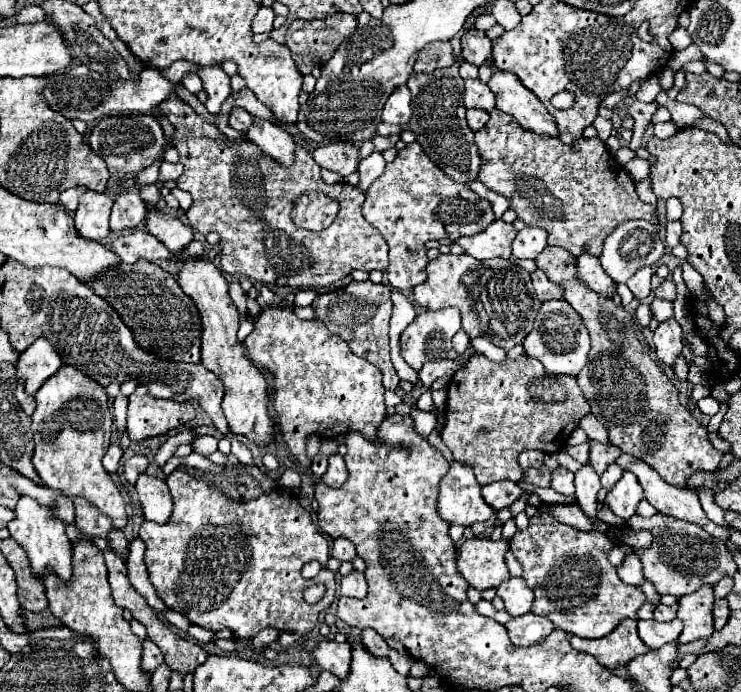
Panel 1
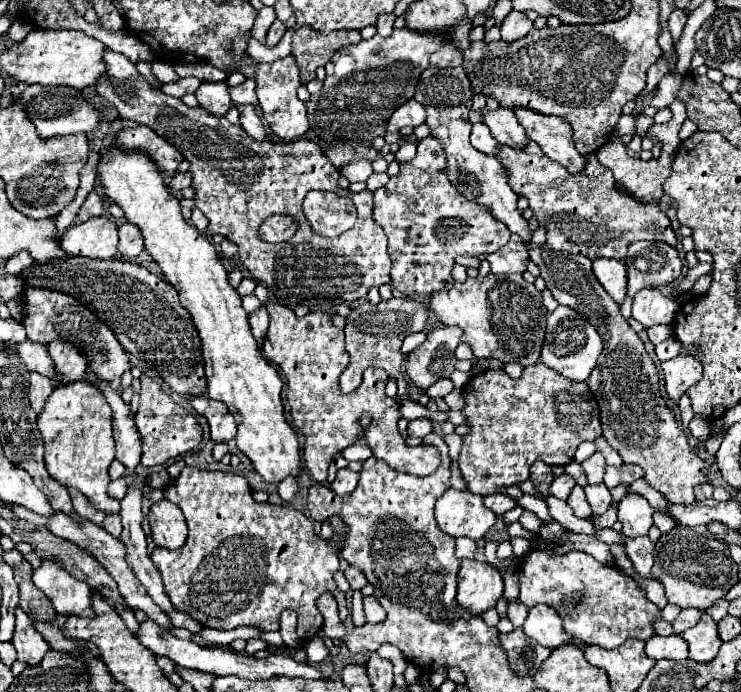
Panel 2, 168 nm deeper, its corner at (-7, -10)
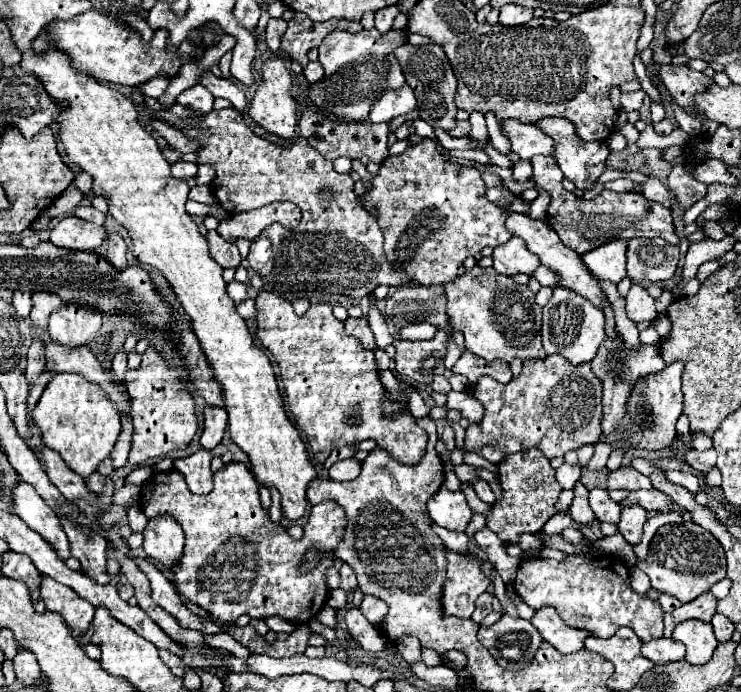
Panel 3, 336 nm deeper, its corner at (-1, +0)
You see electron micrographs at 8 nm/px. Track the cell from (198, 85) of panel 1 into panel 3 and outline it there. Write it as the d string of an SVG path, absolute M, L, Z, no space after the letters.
M160 76L160 78L152 78L152 80L144 82L144 84L138 84L136 88L138 88L140 94L156 98L156 96L162 96L164 94L166 86L168 86L168 78L166 76Z

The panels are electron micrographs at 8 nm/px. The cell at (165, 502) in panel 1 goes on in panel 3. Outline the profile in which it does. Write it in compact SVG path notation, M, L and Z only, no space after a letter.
M158 516L148 522L144 530L144 552L148 558L158 560L166 568L174 568L182 558L184 532L172 516Z

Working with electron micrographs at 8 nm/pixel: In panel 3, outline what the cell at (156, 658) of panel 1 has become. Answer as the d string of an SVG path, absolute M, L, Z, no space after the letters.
M160 650L160 658L162 658L162 662L170 668L170 672L174 672L176 676L184 676L184 672L186 672L186 666L184 666L184 662L176 656L176 654L172 654L172 652L168 652L168 650Z

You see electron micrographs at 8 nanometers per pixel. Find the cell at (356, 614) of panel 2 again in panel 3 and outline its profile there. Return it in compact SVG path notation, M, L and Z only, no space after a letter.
M354 606L346 610L346 626L352 638L368 652L382 652L386 648L384 636L378 628L372 628L372 624L362 616L362 612Z

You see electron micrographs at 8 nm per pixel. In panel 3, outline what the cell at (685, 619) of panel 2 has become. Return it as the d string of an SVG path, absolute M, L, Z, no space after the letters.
M704 592L696 600L686 602L678 610L672 612L676 624L684 622L684 620L690 620L690 618L696 618L696 620L702 620L702 622L710 622L714 614L716 614L716 598L714 598L712 592Z

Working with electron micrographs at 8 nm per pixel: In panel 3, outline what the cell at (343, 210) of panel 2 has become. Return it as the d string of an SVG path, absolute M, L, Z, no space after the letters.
M424 140L424 142L420 142L420 144L414 144L414 146L410 146L410 148L406 148L402 154L398 154L398 156L388 156L382 164L380 164L380 172L376 174L376 178L374 178L374 186L372 186L372 190L369 190L366 195L359 196L359 199L364 198L366 196L366 200L370 200L370 202L374 202L376 206L378 206L378 212L380 212L380 216L378 216L378 226L380 226L380 230L382 230L382 234L384 234L384 252L386 252L386 258L388 258L388 262L392 264L392 268L394 270L398 270L398 272L404 272L404 274L408 274L414 282L418 282L418 284L422 284L422 286L432 286L432 284L448 284L448 282L452 282L454 278L456 278L456 270L458 270L458 266L468 258L468 256L474 256L474 254L478 254L482 248L486 248L486 246L500 246L500 244L504 244L504 242L508 242L510 238L512 238L512 234L508 232L508 228L506 228L506 218L508 218L508 212L504 210L504 208L498 208L498 206L494 206L492 202L488 202L486 200L486 196L484 196L484 192L486 192L486 186L484 186L484 182L482 182L482 178L480 178L480 172L476 170L476 168L468 168L468 166L454 166L454 164L450 164L450 162L446 162L440 154L438 154L438 150L436 150L436 144L432 142L432 140Z

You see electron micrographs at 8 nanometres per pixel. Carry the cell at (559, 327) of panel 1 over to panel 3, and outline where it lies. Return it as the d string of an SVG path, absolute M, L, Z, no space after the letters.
M558 286L548 300L548 304L542 308L544 322L542 322L542 344L546 354L560 354L572 364L584 364L590 362L600 344L604 342L604 312L596 308L592 302L580 298L576 292Z

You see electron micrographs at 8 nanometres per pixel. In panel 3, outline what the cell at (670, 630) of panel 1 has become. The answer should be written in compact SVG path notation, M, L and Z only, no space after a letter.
M658 638L650 640L642 646L642 656L652 660L654 664L666 664L666 662L678 662L684 660L686 648L674 638Z

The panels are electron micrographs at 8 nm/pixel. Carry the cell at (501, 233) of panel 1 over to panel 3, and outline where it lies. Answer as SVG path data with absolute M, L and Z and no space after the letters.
M514 236L506 244L494 248L494 270L504 276L514 274L528 274L532 276L534 270L540 266L540 260L526 248L524 240Z

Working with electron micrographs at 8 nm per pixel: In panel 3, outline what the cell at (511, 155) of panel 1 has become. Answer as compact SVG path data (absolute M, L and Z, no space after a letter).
M534 156L532 166L534 166L532 178L536 180L536 190L546 190L552 196L546 220L556 230L560 240L568 248L572 248L576 254L582 256L584 252L590 252L592 248L598 248L616 238L632 240L640 236L646 236L646 238L660 236L670 244L680 244L680 236L674 230L672 214L662 204L650 202L642 194L636 194L636 192L620 194L612 190L604 190L592 200L582 200L574 196L572 192L564 190L562 172L552 156Z

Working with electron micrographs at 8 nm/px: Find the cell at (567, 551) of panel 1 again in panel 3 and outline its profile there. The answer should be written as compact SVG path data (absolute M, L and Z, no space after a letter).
M568 556L564 562L526 558L518 568L514 590L530 608L540 610L552 606L568 626L588 630L598 638L610 638L622 626L632 628L642 642L662 638L664 612L660 604L648 596L636 594L630 588L628 566L612 556L598 556L592 562L586 562L580 556Z

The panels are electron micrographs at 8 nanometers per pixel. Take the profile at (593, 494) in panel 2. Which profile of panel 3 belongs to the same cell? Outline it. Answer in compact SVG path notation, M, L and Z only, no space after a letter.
M594 488L590 490L590 506L596 514L596 518L600 522L610 522L610 524L618 524L620 520L620 504L618 502L612 502L608 498L608 492L602 490L602 488Z

